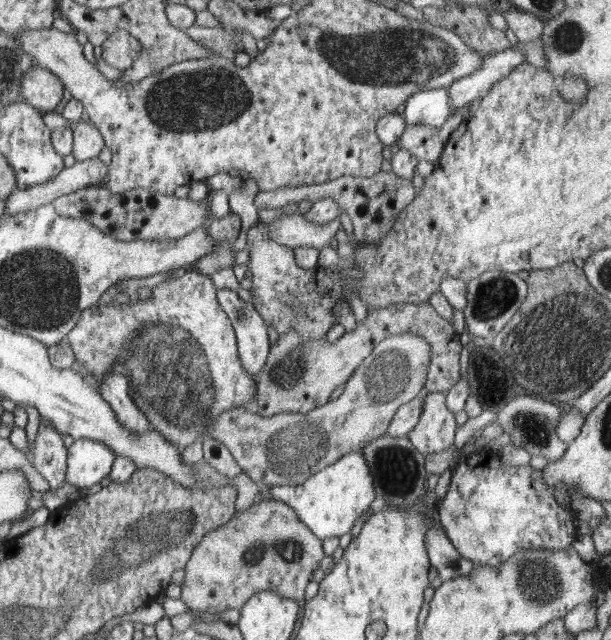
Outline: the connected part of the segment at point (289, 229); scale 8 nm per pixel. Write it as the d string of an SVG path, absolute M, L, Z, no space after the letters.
M300 212L284 214L267 225L271 230L269 235L276 242L288 247L311 246L317 249L330 244L341 227L339 216L326 224L318 224L310 222Z

